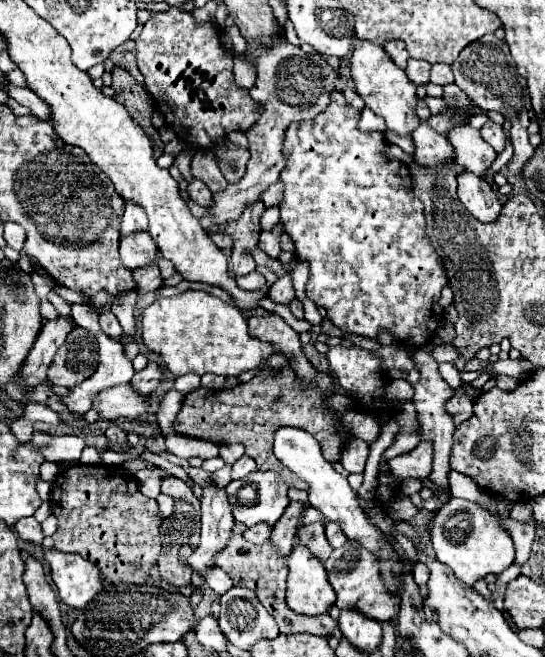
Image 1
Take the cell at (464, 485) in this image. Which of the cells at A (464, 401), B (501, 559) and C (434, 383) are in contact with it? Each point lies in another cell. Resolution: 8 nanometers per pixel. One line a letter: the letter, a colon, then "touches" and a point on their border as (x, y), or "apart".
A: apart
B: touches (477, 503)
C: touches (447, 480)

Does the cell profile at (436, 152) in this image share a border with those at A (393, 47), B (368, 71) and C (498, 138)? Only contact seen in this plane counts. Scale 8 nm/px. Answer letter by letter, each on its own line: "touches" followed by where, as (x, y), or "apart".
A: apart
B: touches (415, 128)
C: apart

